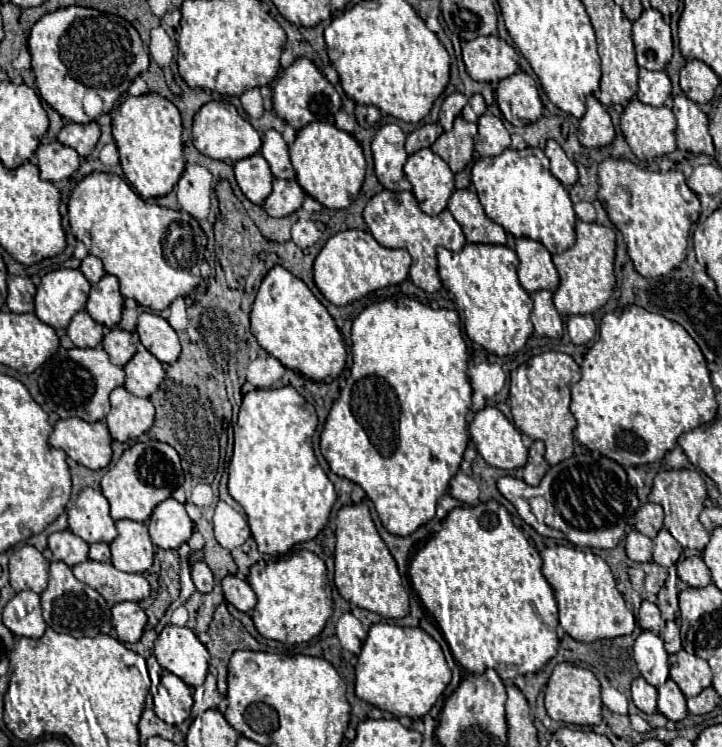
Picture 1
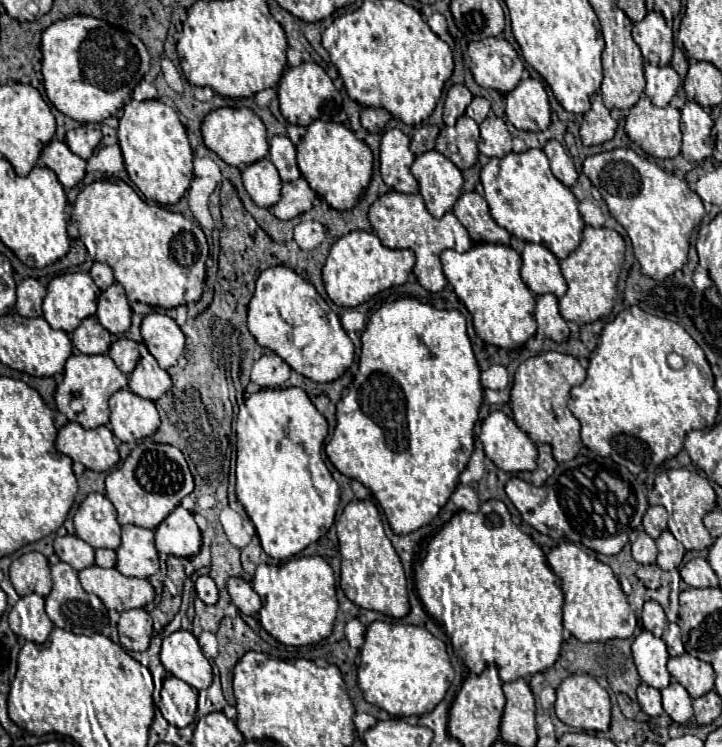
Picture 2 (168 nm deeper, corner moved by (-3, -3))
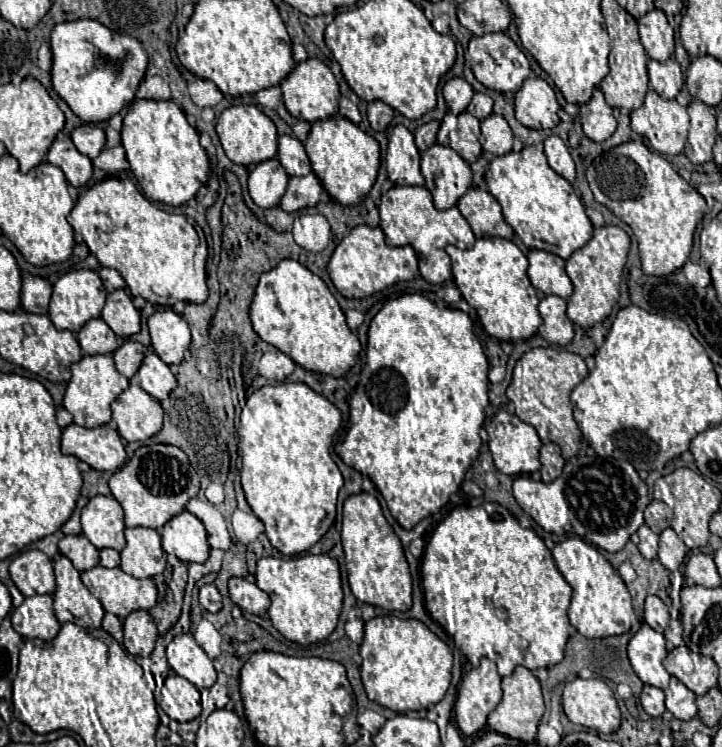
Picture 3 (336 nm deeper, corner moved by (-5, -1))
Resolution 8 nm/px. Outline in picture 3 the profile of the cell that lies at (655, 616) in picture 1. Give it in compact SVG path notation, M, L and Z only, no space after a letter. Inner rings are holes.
M648 595L646 597L646 605L644 605L644 621L658 633L664 633L670 625L670 615L668 615L668 607L666 603L656 597L656 595Z

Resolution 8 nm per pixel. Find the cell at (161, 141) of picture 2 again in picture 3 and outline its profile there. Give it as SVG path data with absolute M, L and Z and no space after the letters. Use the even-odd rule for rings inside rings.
M136 99L130 105L130 111L124 117L122 147L126 149L130 169L136 175L144 195L152 201L160 201L160 203L166 203L166 205L172 205L172 207L184 205L208 181L208 157L206 157L206 151L198 143L198 133L196 133L194 127L188 125L186 115L170 99L168 101Z

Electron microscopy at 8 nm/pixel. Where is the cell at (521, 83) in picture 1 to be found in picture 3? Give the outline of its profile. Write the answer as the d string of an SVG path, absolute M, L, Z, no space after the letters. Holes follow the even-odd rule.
M530 77L514 97L516 119L530 129L552 129L558 125L558 101L554 89L540 77Z

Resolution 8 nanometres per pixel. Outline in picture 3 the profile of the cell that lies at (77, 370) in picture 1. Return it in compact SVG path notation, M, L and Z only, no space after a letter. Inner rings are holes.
M84 355L72 367L72 379L64 393L64 407L72 413L74 423L82 427L98 427L110 421L110 403L128 389L128 379L114 367L112 355Z

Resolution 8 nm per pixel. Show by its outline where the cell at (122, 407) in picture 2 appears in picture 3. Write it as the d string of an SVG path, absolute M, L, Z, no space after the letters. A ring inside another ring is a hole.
M132 383L112 403L112 419L126 441L146 441L162 429L162 407L140 385Z

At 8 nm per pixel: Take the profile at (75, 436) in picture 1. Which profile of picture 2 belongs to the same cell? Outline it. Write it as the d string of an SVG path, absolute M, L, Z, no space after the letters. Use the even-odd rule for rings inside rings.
M66 423L58 431L56 449L92 471L108 471L120 461L114 435L108 427L84 429L78 423Z

